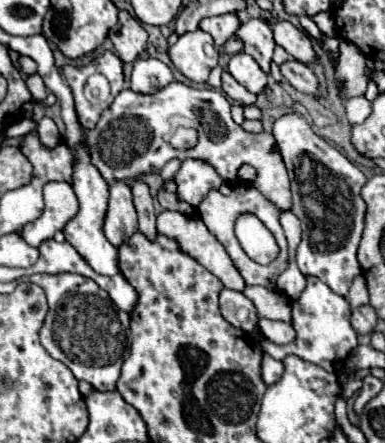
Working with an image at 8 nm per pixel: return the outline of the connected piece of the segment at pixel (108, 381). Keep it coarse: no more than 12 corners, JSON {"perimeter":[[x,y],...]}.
{"perimeter":[[33,274],[47,354],[115,390],[129,314],[93,280]]}

